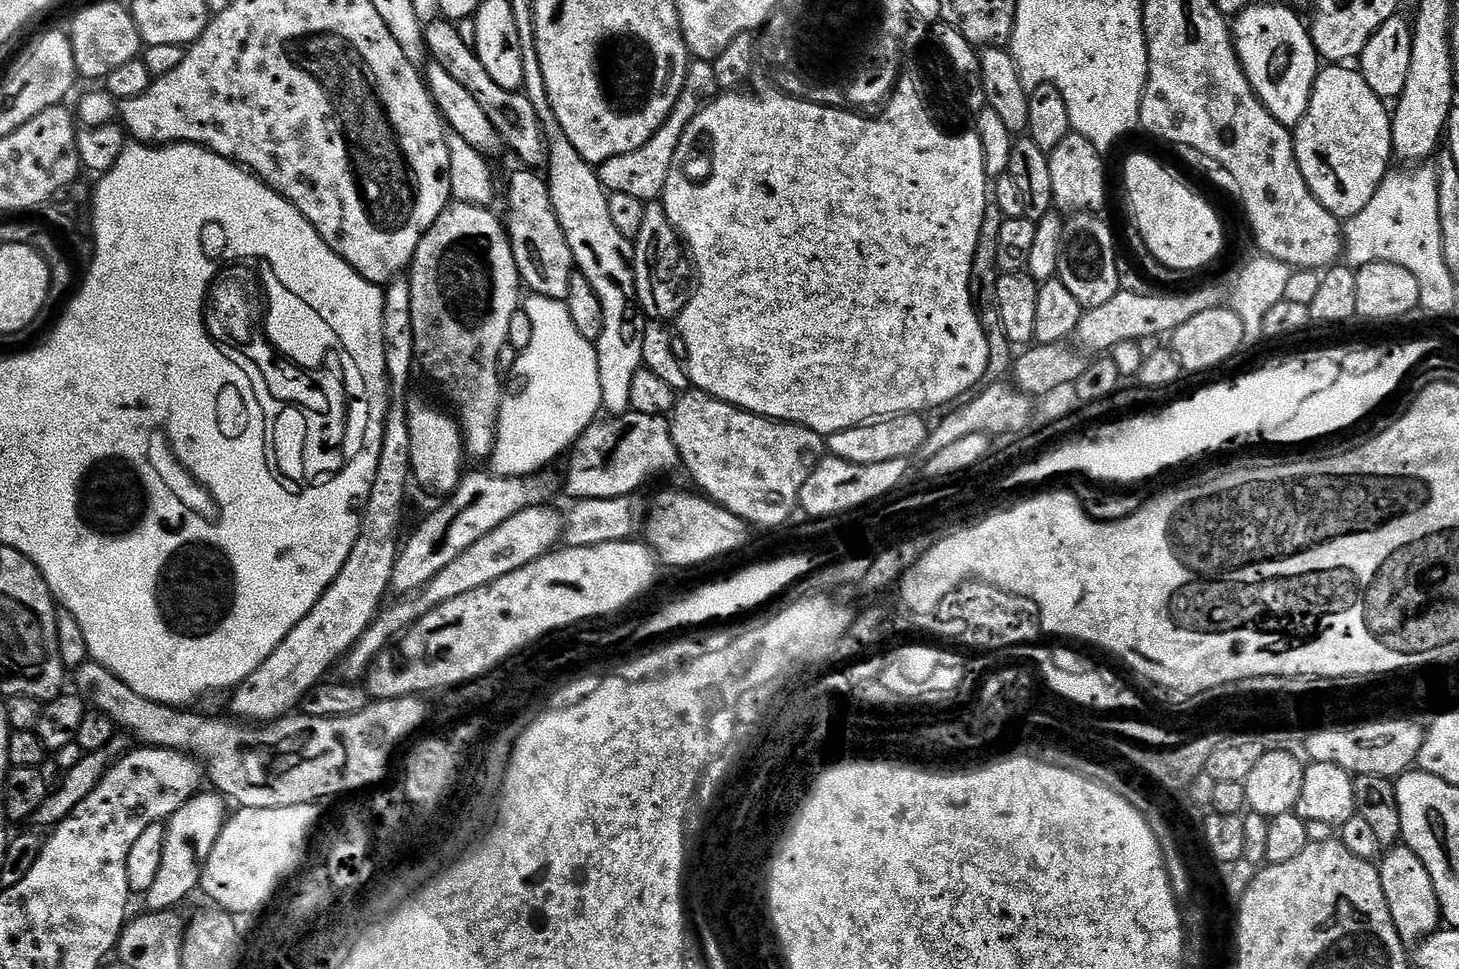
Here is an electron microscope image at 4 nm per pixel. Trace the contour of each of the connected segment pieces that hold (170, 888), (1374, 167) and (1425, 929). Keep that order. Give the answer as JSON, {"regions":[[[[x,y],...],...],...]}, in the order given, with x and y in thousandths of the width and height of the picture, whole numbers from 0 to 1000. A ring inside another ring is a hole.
{"regions":[[[[132,824],[126,829],[120,840],[114,845],[113,851],[113,871],[110,896],[106,904],[106,912],[100,924],[100,929],[106,935],[108,940],[113,940],[120,936],[126,925],[136,915],[138,907],[137,885],[134,883],[134,875],[144,875],[151,861],[154,849],[154,832],[149,826],[136,826]]],[[[907,68],[902,75],[898,109],[887,133],[888,162],[892,184],[898,192],[901,204],[912,217],[916,226],[923,229],[931,221],[942,204],[942,198],[953,176],[951,168],[955,165],[954,151],[954,122],[953,111],[936,85],[936,80],[927,68]]],[[[957,873],[949,889],[945,889],[944,895],[949,925],[954,940],[954,950],[963,967],[972,966],[977,968],[984,963],[988,954],[988,934],[987,924],[984,921],[983,910],[977,898],[977,894],[971,885],[968,876],[964,873]]]]}

